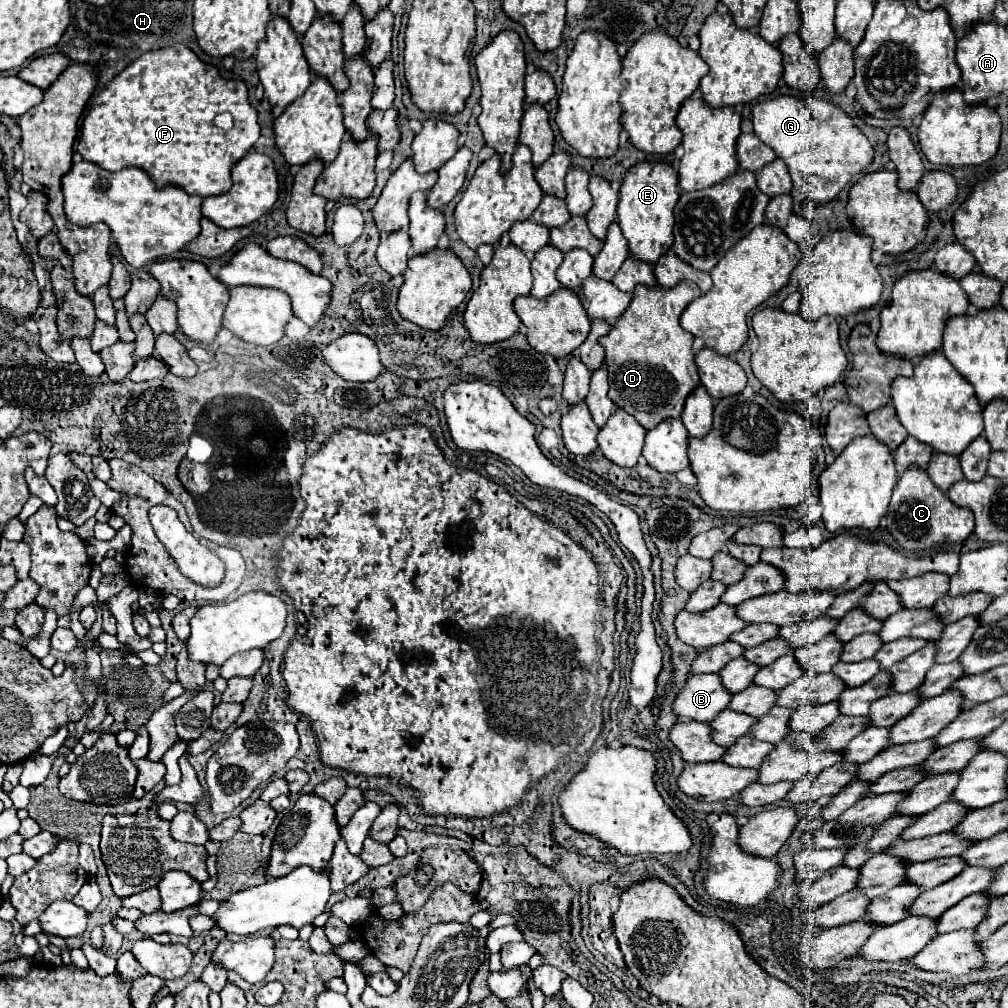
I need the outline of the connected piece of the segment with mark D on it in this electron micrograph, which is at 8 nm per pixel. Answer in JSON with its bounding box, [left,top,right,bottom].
[601,280,701,430]

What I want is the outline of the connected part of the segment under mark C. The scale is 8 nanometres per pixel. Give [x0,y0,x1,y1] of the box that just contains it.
[885,468,973,552]

